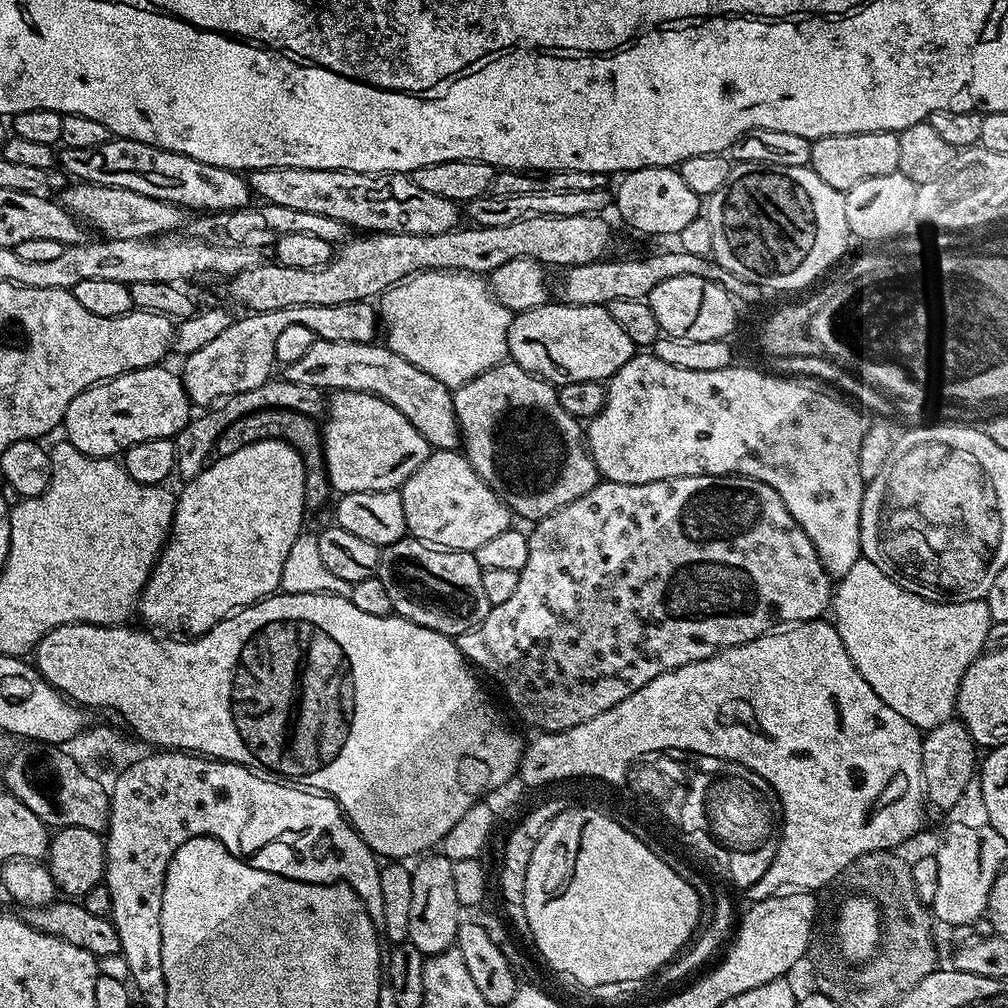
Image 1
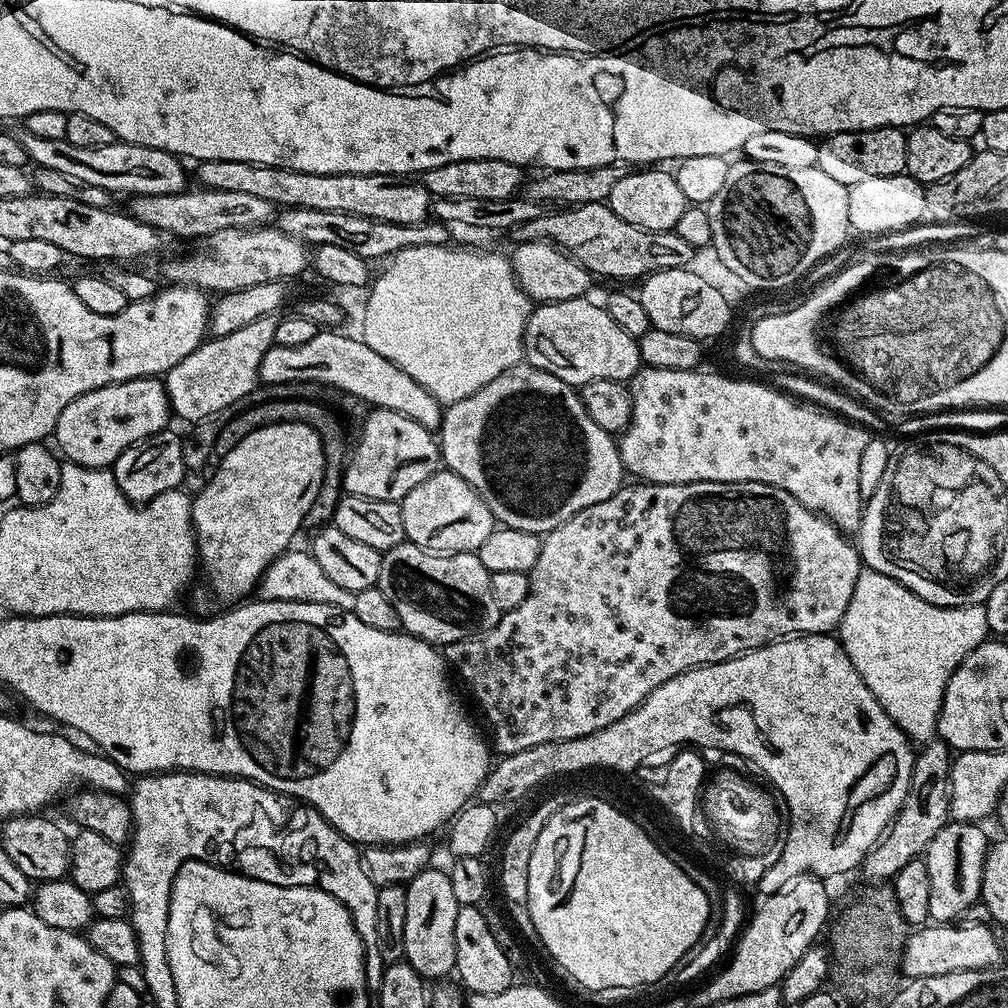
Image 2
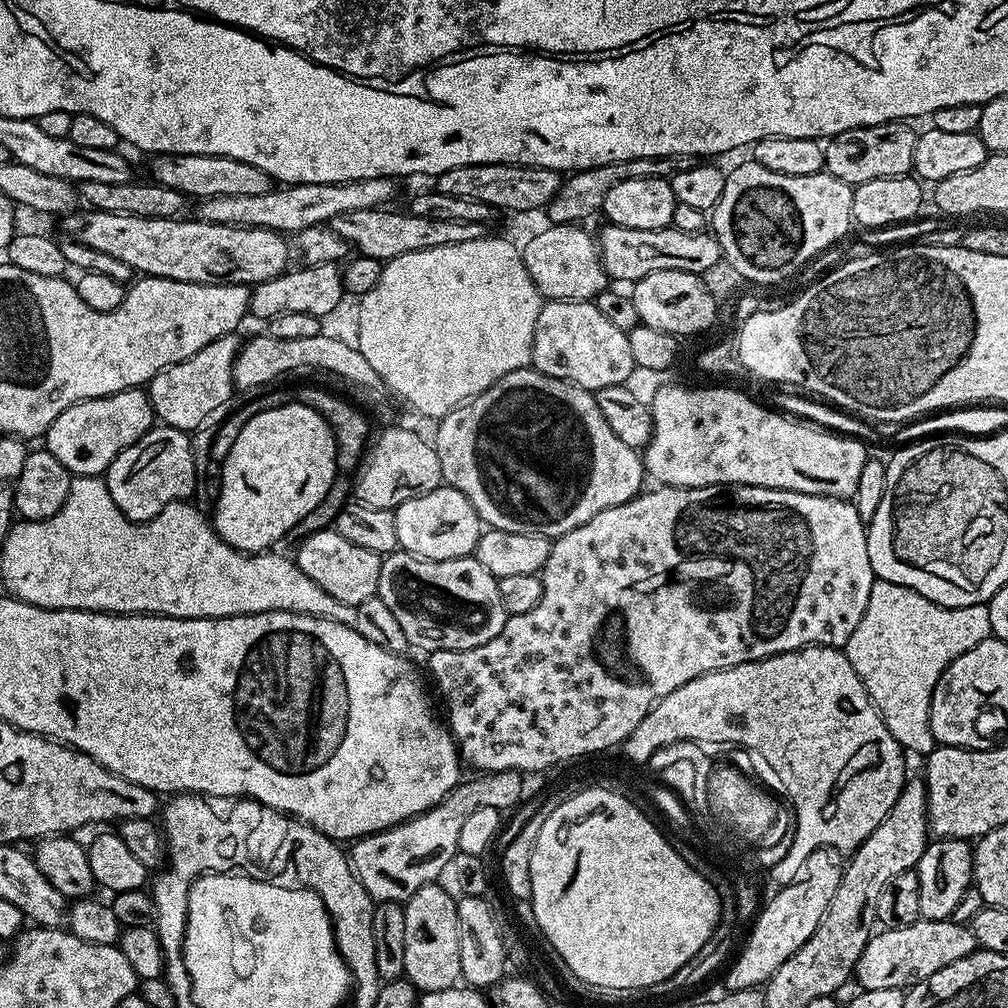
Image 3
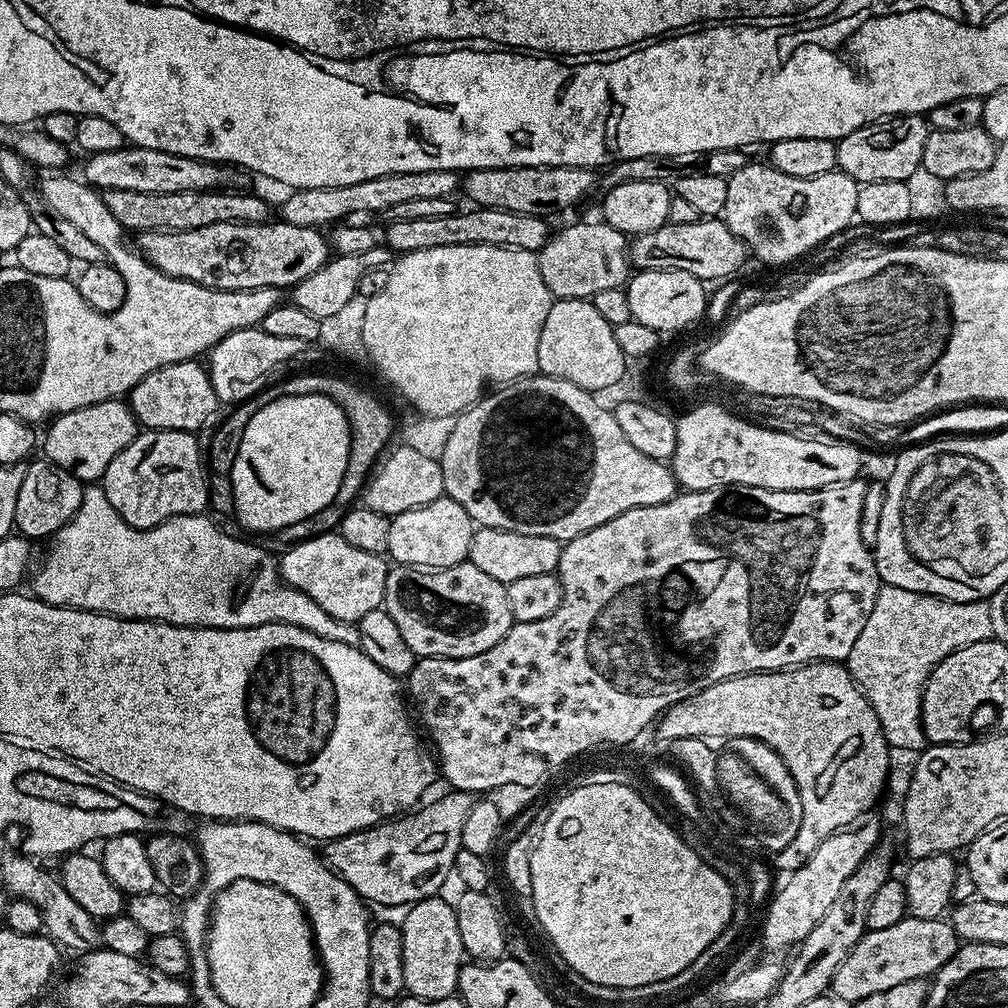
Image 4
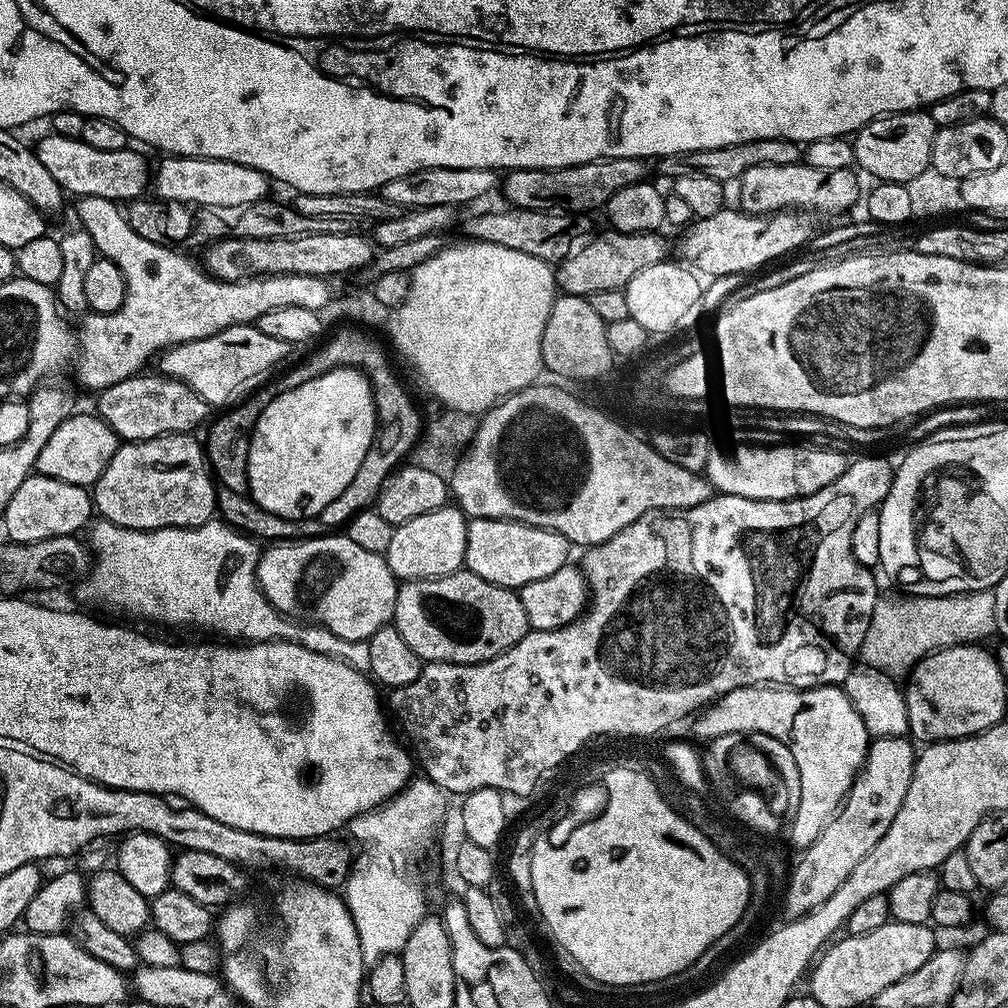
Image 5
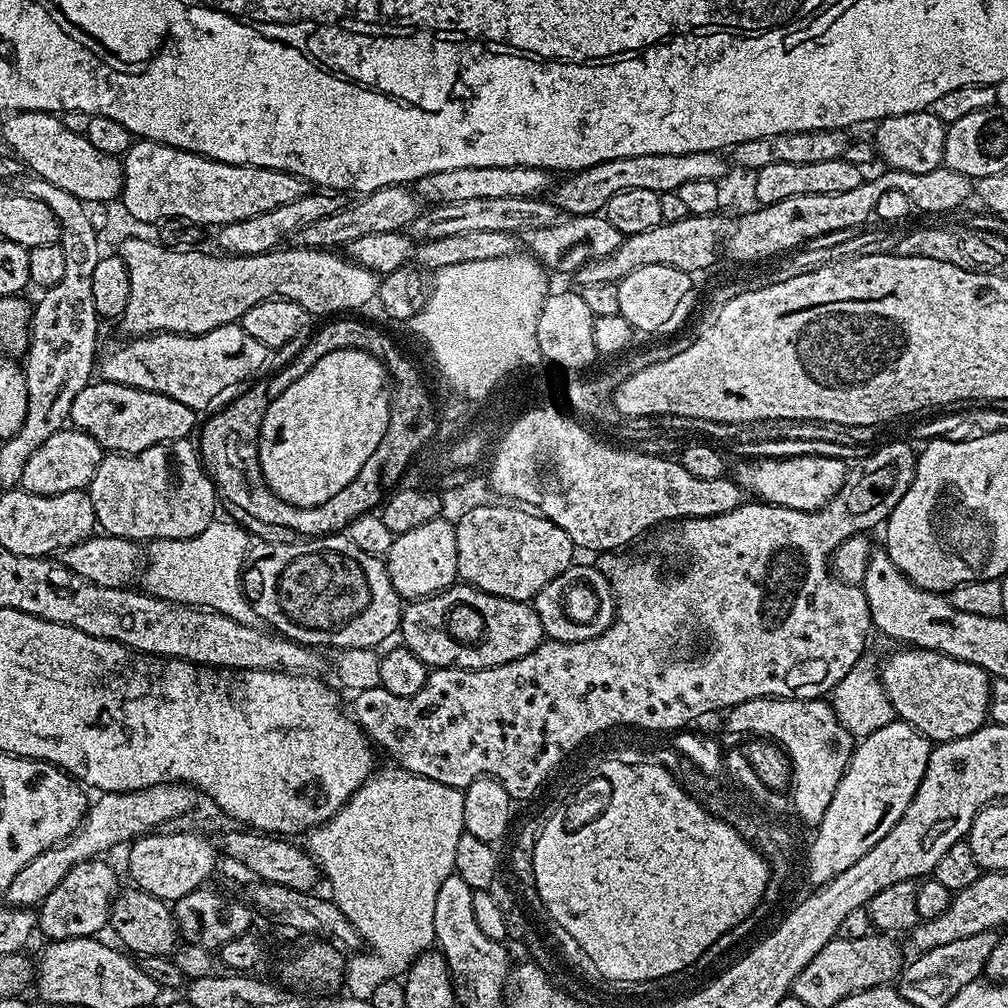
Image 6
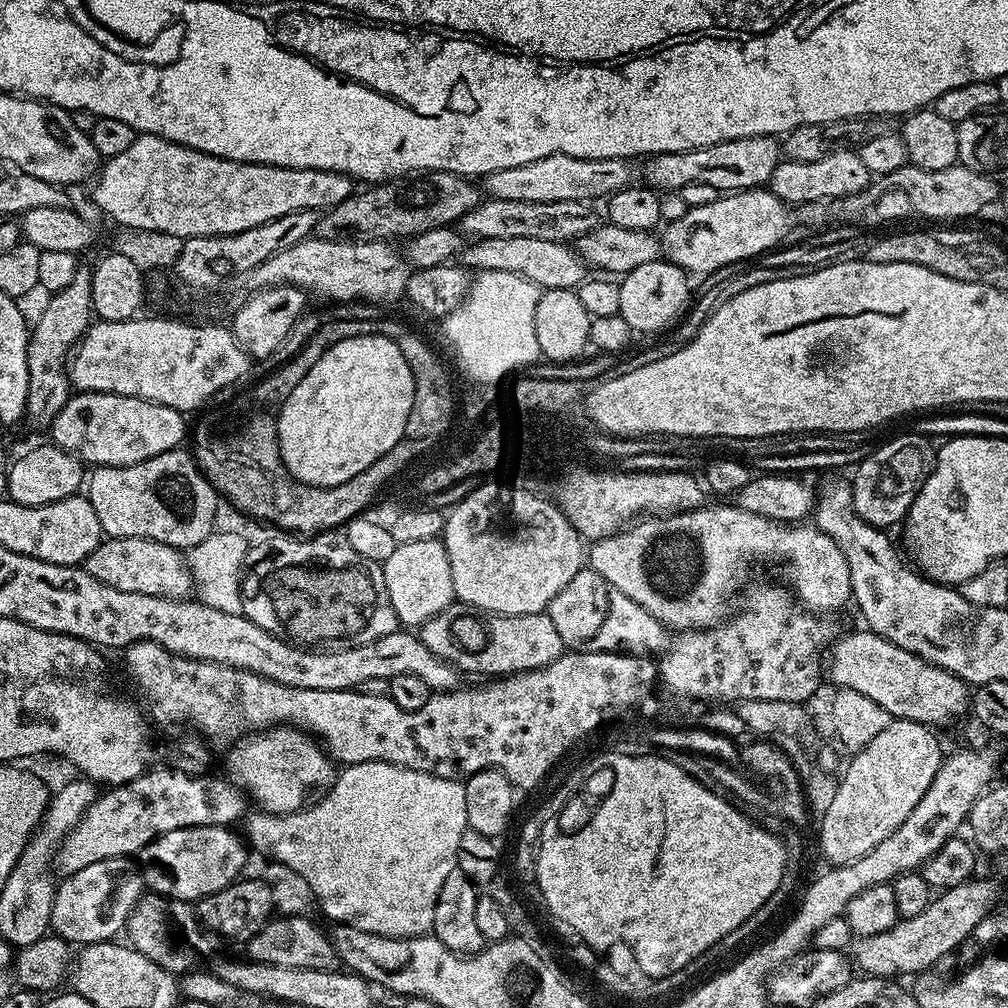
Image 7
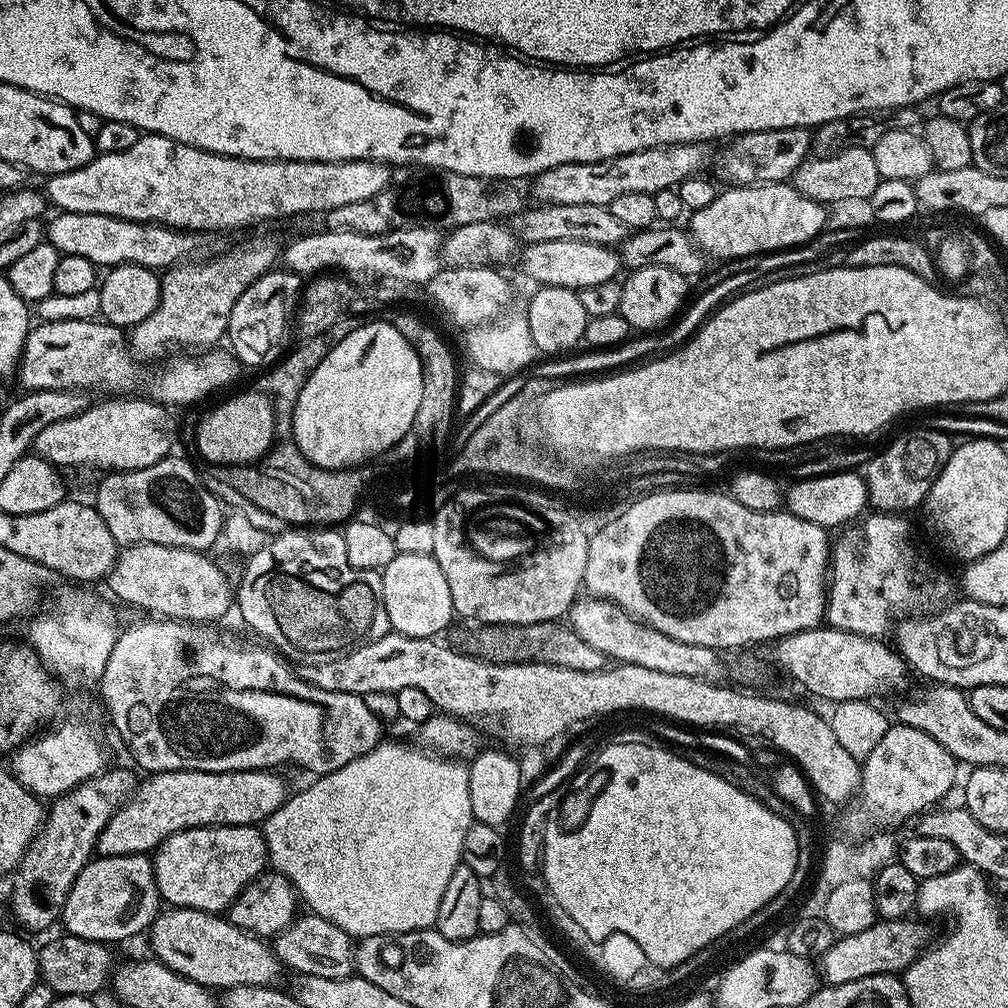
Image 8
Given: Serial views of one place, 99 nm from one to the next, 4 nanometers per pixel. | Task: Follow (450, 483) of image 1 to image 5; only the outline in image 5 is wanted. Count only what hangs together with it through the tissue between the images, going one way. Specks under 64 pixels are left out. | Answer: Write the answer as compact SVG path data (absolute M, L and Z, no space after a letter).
M445 506L430 510L430 514L418 514L410 522L394 527L394 538L390 538L390 550L386 559L392 575L401 581L428 580L431 576L445 576L461 571L465 567L466 530L469 517L456 506Z

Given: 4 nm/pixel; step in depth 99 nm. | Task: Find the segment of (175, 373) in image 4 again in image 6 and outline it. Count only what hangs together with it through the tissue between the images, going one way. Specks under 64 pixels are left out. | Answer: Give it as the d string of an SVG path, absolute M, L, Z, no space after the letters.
M96 378L74 398L70 424L90 434L105 453L124 452L129 456L155 444L189 439L197 431L198 413L190 410L190 406L182 406L182 402L174 402L174 398L166 398L166 394Z

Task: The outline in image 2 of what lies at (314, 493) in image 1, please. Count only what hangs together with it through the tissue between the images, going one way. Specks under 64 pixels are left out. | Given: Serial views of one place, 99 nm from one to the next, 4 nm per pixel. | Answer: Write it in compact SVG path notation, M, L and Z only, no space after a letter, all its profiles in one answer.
M302 399L262 401L258 405L242 409L240 413L235 413L225 419L218 430L213 450L217 457L222 457L230 450L234 450L234 446L238 446L238 442L242 442L242 438L246 438L246 434L267 424L281 424L283 420L297 420L308 425L320 436L320 442L324 447L322 486L318 486L318 495L314 497L310 510L306 510L304 519L305 529L319 530L331 521L336 512L344 486L344 466L350 455L349 445L344 445L344 428L340 425L341 417L332 408L318 401Z

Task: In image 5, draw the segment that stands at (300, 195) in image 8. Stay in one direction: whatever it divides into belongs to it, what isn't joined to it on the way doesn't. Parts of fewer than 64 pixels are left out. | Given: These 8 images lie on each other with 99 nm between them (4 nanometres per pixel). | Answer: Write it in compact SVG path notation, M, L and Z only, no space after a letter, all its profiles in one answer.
M165 155L164 161L154 168L154 192L162 200L172 200L175 204L190 204L196 208L229 208L230 206L246 206L269 195L269 177L263 172L254 170L250 166L242 166L238 162L229 160L202 160L198 156L170 156Z

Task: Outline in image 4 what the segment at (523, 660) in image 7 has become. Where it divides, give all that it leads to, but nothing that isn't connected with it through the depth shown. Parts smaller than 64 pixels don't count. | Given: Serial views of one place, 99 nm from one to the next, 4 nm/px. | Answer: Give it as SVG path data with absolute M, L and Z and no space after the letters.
M471 562L431 570L410 564L393 563L386 574L382 607L390 614L390 618L394 618L394 622L398 622L400 628L408 630L404 633L406 646L410 646L410 650L418 658L422 656L470 658L474 654L482 654L490 650L490 646L498 646L498 642L506 638L514 623L504 585L490 578L490 574L478 570L478 566L474 566Z

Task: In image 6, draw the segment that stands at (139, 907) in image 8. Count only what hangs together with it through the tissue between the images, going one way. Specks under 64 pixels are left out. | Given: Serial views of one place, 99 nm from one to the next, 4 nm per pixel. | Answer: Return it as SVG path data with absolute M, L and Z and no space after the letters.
M104 858L83 860L72 867L70 874L66 874L38 906L39 935L48 936L49 941L95 937L107 926L108 915L113 915L117 895L116 872Z

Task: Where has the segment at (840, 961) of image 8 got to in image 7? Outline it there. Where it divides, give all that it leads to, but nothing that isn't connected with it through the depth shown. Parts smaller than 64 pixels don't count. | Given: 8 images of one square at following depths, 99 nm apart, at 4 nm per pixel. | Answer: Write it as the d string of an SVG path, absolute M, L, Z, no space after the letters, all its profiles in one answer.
M968 879L962 882L961 885L933 895L928 901L926 910L922 910L922 914L918 914L915 918L899 919L894 926L890 926L890 930L886 930L882 934L859 937L854 944L854 953L856 952L856 960L854 956L855 967L859 971L861 968L861 973L864 976L878 976L881 978L916 976L919 972L924 972L927 968L934 967L943 956L950 955L963 940L967 941L971 937L974 926L978 926L978 922L982 922L982 918L989 916L993 908L1001 903L1002 897L1000 897L999 886L992 880L978 879Z

